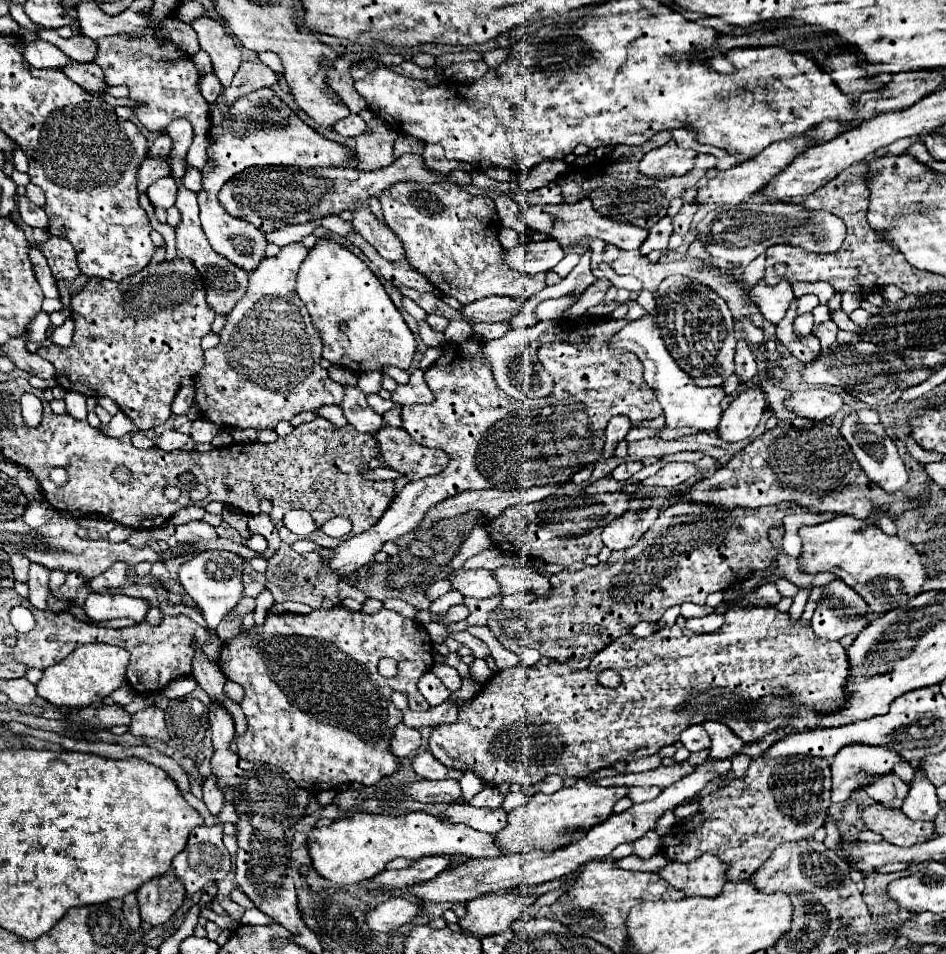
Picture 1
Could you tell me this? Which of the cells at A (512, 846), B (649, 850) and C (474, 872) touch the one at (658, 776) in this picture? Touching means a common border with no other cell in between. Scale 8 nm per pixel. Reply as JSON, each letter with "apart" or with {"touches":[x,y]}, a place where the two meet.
{"A":{"touches":[611,786]},"B":"apart","C":{"touches":[678,779]}}

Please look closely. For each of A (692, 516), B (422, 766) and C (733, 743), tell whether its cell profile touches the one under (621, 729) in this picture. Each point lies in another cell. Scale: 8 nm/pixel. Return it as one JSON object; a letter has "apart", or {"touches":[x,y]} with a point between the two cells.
{"A":{"touches":[564,662]},"B":{"touches":[442,762]},"C":{"touches":[728,727]}}

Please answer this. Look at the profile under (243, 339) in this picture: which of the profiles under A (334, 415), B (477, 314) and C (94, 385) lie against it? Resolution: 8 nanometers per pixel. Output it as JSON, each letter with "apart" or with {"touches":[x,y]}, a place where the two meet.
{"A":{"touches":[325,405]},"B":"apart","C":{"touches":[202,364]}}

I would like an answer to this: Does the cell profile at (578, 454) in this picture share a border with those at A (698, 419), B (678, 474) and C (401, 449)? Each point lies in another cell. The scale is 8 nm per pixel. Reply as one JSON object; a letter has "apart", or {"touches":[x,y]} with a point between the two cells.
{"A":{"touches":[641,364]},"B":"apart","C":{"touches":[428,446]}}

